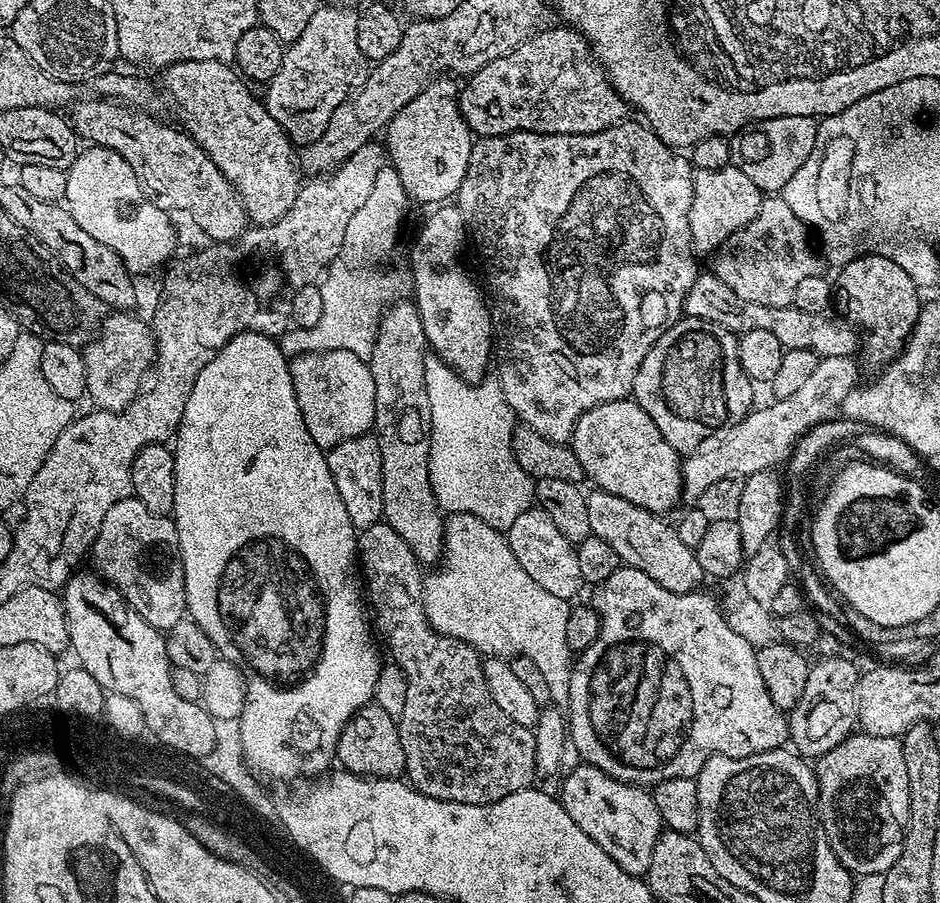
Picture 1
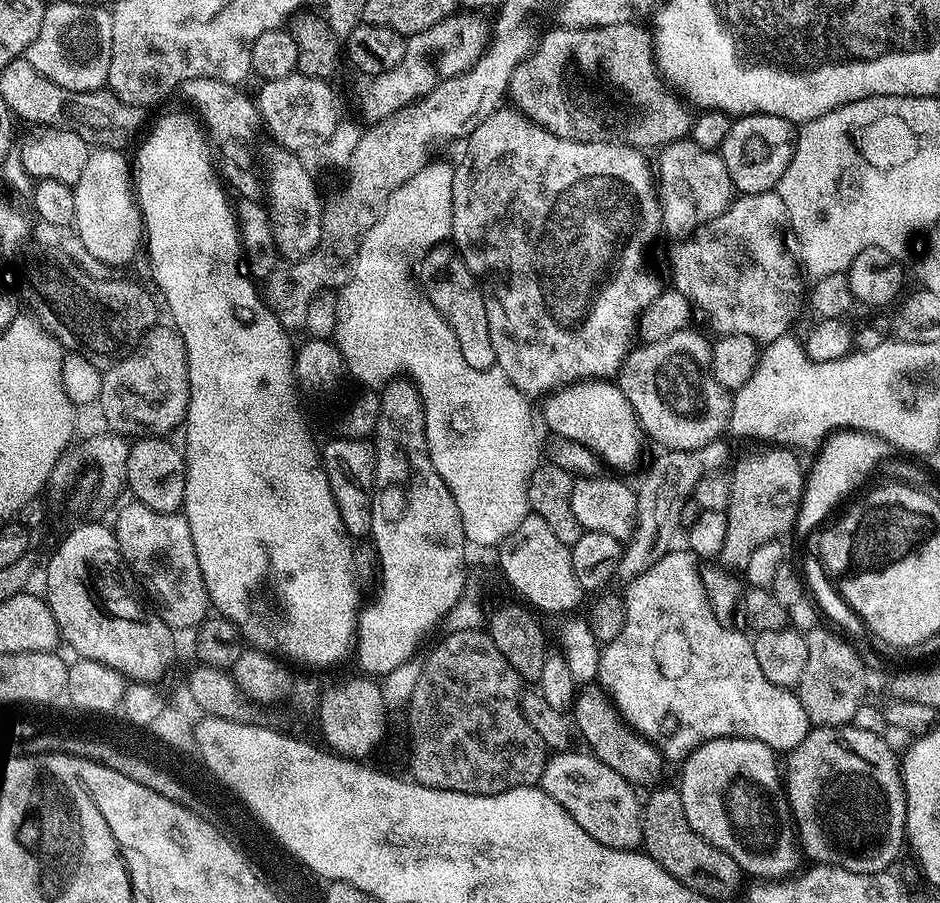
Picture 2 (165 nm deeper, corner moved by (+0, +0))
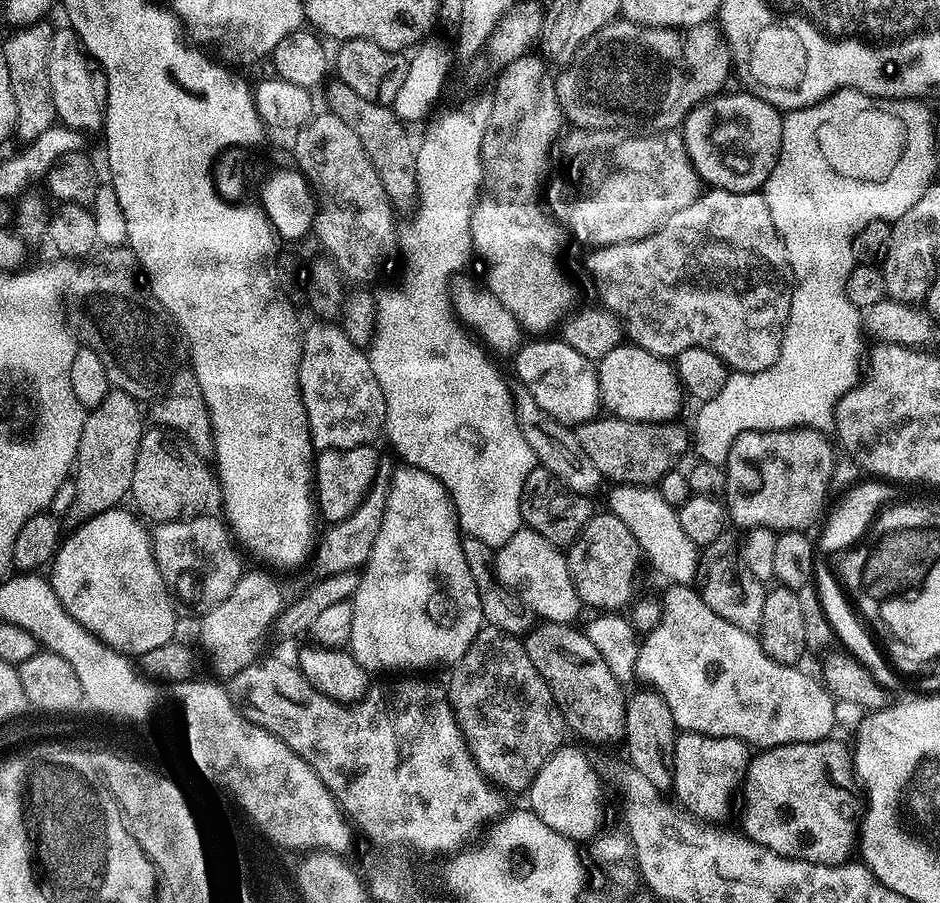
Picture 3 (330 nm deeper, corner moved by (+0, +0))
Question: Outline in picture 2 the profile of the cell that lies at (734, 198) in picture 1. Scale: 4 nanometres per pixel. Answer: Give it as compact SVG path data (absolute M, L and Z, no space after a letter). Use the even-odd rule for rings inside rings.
M685 138L663 145L658 155L660 157L654 160L654 176L658 181L658 220L672 238L691 233L697 224L713 220L727 210L734 199L734 189L719 151L703 148Z

